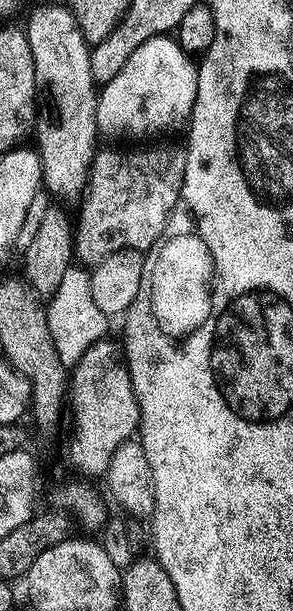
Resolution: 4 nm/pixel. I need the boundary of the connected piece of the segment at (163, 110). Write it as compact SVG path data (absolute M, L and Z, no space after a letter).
M173 35L148 38L144 46L139 46L132 58L124 62L124 70L112 78L112 82L101 85L96 106L96 122L99 133L106 136L158 136L161 132L170 132L177 124L185 125L189 121L198 89L198 69L195 61L179 46Z

